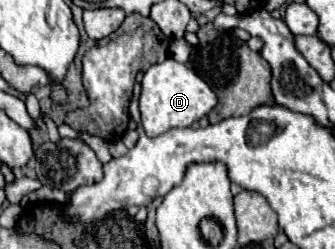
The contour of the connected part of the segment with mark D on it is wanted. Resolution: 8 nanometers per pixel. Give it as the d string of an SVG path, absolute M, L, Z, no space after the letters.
M166 58L160 64L152 64L144 72L140 94L142 128L148 136L160 136L172 128L186 128L192 122L204 118L216 106L216 102L216 94L196 72L174 58Z

